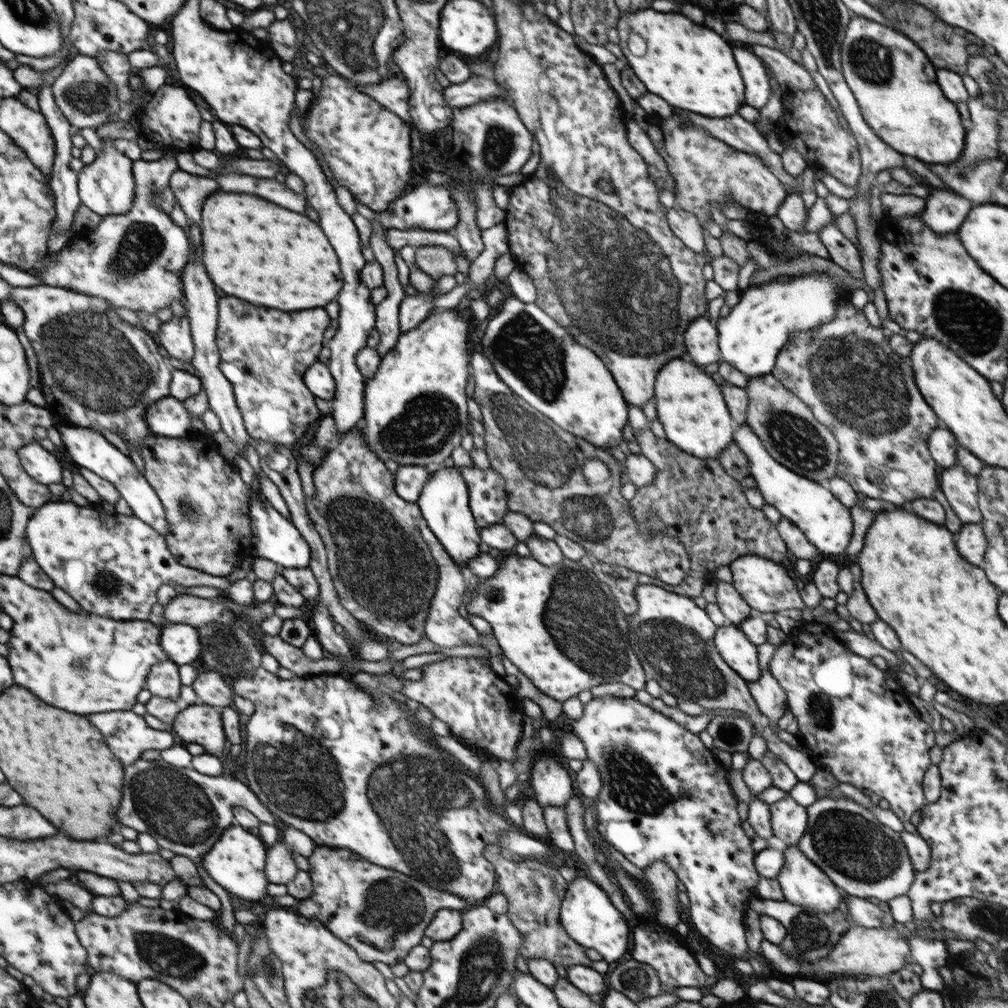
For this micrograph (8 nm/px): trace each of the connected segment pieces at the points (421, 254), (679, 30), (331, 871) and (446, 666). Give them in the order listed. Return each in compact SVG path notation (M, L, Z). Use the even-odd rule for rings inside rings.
M419 246L415 253L415 264L432 279L438 280L442 276L454 277L457 270L454 253L443 246Z
M651 8L637 10L636 12L622 12L619 15L617 28L619 32L619 46L629 62L630 68L636 76L645 84L647 92L657 94L664 98L672 108L682 108L702 116L710 118L724 118L732 116L744 106L744 82L740 78L740 70L734 62L732 48L726 40L720 38L720 34L712 32L710 28L702 28L688 20L682 14L664 14ZM636 32L646 40L646 54L644 56L632 56L628 50L628 34Z
M314 845L312 852L307 854L307 859L311 866L308 873L312 879L313 892L308 899L298 900L300 904L293 910L306 918L319 920L336 938L349 944L362 960L369 963L378 960L394 966L397 962L401 962L411 948L420 944L424 930L434 918L437 910L440 908L466 910L468 906L465 898L460 898L450 892L428 888L426 884L412 880L410 876L372 864L348 849L340 850L328 845ZM422 904L426 906L424 910L418 908Z
M448 658L424 664L422 679L412 685L403 688L403 694L407 698L416 700L432 712L436 718L446 722L448 728L462 745L477 753L486 753L490 759L512 761L517 751L524 724L524 712L522 698L516 694L516 690L508 684L504 678L495 674L491 666L486 663L486 658Z

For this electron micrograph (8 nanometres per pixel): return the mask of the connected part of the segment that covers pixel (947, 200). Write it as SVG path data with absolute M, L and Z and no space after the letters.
M935 189L927 198L921 217L934 232L948 234L960 228L972 206L957 193Z

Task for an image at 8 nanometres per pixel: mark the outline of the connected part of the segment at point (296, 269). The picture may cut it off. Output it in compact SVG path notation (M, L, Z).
M216 192L204 202L202 210L202 246L204 266L210 280L230 296L240 296L252 304L264 304L266 308L280 308L284 312L320 308L338 298L344 284L340 262L334 248L328 244L322 228L310 218L278 208L254 194Z

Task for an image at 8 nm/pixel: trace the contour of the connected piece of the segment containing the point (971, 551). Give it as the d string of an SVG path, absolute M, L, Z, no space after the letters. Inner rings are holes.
M963 523L956 533L956 546L958 546L958 552L970 564L979 566L984 561L987 547L987 538L981 523Z

